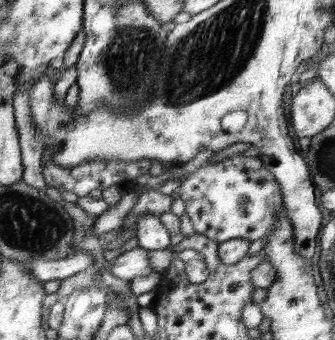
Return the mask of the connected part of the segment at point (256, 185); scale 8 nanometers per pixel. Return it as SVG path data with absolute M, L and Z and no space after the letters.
M242 153L224 158L214 164L208 164L187 174L178 192L180 198L185 202L185 212L191 218L196 234L202 234L218 244L228 242L228 240L248 240L253 243L264 236L268 237L274 231L277 208L283 204L281 188L274 180L270 170L266 168L266 164L263 164L258 157L242 156Z

